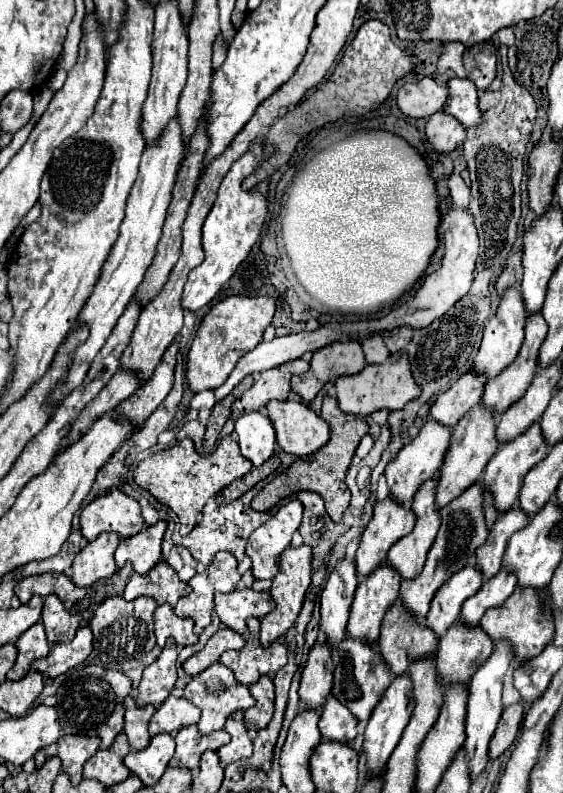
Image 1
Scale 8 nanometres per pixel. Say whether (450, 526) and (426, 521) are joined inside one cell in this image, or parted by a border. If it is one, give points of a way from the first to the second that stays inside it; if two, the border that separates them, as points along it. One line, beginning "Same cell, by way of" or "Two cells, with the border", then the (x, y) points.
Two cells, with the border (402, 579), (414, 579), (423, 570), (429, 549), (433, 546), (435, 537), (440, 529), (440, 508)

